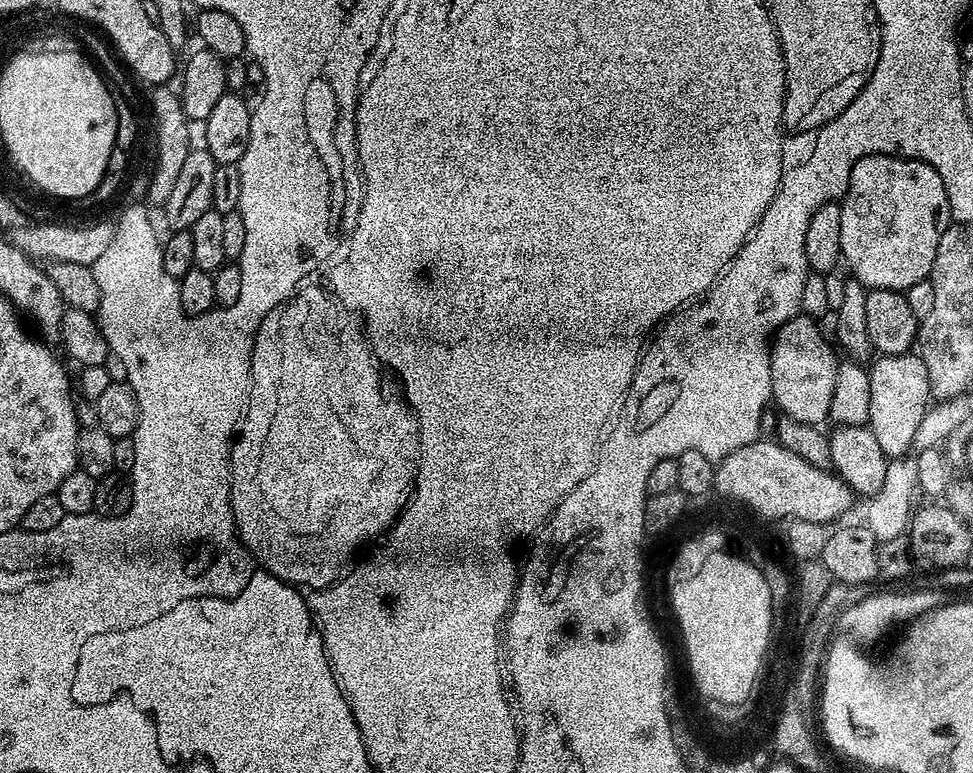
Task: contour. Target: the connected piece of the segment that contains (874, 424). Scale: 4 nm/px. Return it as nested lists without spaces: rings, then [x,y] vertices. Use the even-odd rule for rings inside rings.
[[[918,354],[881,355],[879,359],[871,365],[868,373],[870,418],[867,427],[871,428],[874,438],[878,438],[878,446],[882,446],[887,456],[899,458],[913,451],[914,434],[918,434],[918,426],[922,426],[922,418],[930,407],[930,374],[926,374],[926,366]]]

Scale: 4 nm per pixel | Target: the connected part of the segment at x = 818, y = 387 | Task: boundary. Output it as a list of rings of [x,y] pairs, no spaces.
[[[797,314],[793,320],[787,320],[772,337],[772,361],[770,378],[772,379],[772,400],[781,409],[783,415],[798,422],[823,425],[829,419],[830,398],[834,398],[836,381],[837,349],[824,337],[817,321],[811,316]]]

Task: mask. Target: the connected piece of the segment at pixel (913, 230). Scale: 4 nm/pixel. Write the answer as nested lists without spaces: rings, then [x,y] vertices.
[[[864,156],[850,170],[848,189],[839,201],[842,214],[843,263],[853,277],[865,288],[894,288],[907,290],[918,282],[929,279],[934,266],[934,254],[938,254],[938,242],[948,226],[953,223],[946,186],[924,160],[903,160],[901,156]]]

